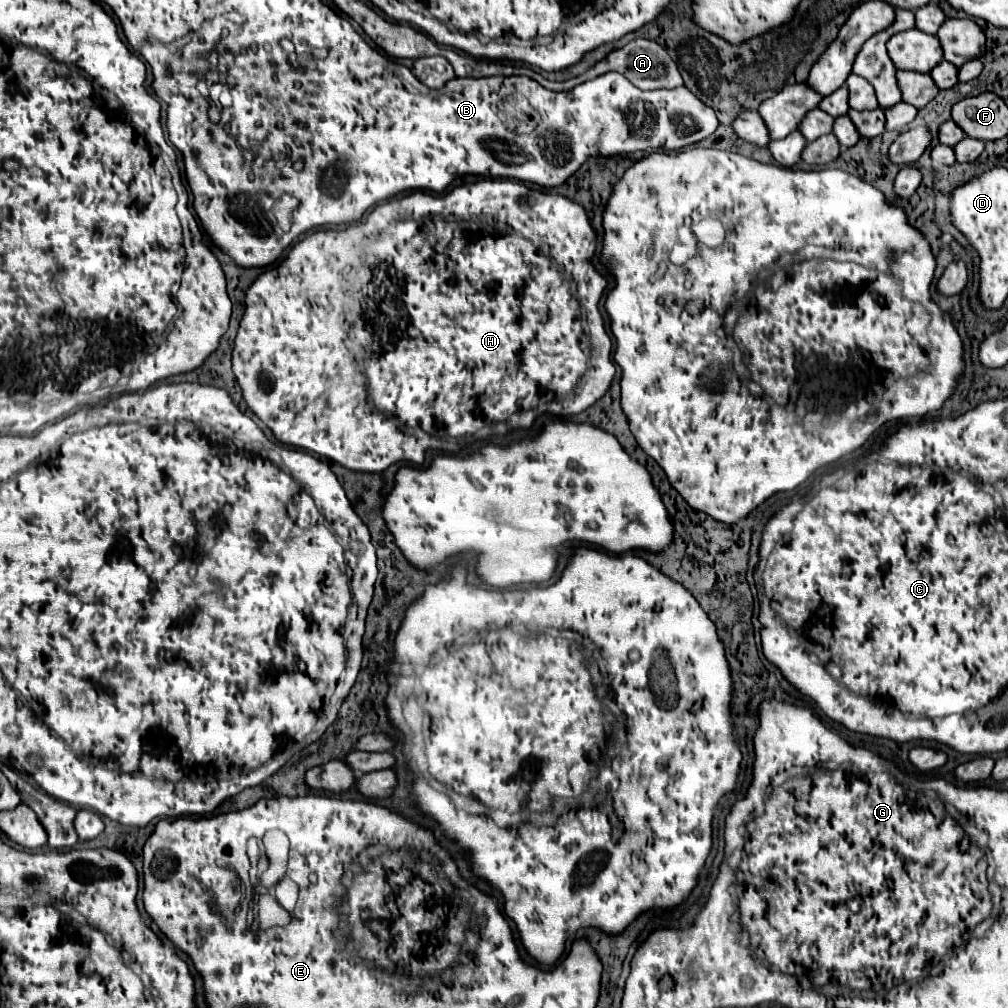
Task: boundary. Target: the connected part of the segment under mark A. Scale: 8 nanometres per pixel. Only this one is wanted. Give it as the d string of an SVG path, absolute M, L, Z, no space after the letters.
M635 38L631 40L627 46L619 48L619 50L613 50L607 54L607 58L603 58L599 64L597 64L595 70L587 70L585 74L573 78L573 80L567 80L567 82L551 82L549 86L557 92L563 92L563 90L573 90L577 84L589 80L589 78L595 78L597 74L605 74L609 70L615 70L619 74L623 74L631 84L635 84L637 88L641 90L657 90L657 88L677 88L683 84L683 78L679 74L679 68L677 64L671 60L671 56L663 50L663 46L659 46L655 40L647 40L647 38Z

